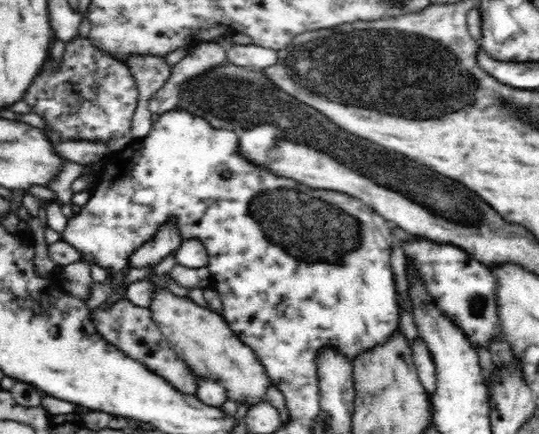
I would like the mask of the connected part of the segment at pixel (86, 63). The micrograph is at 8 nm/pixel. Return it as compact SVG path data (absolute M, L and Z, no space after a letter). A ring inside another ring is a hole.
M79 34L77 35L77 38L73 42L65 44L63 58L59 64L59 67L52 71L46 69L46 64L51 60L52 60L51 58L48 58L47 62L45 63L45 66L43 67L43 70L38 74L38 77L34 80L34 82L30 84L30 88L26 90L26 94L24 94L24 100L31 106L32 112L35 112L36 114L38 114L38 116L41 116L43 120L45 120L45 122L47 122L47 125L49 126L49 128L47 130L43 130L43 132L47 134L47 138L54 144L58 144L58 142L62 142L62 141L82 141L82 140L88 141L88 142L102 142L103 144L106 144L109 147L110 151L113 151L113 152L118 152L118 150L122 150L128 144L130 144L130 142L134 140L132 137L131 124L132 124L132 119L133 119L133 116L134 116L134 113L138 104L138 89L136 88L136 81L132 77L132 74L130 73L129 68L121 61L115 60L114 58L111 58L108 54L106 54L105 52L98 50L98 47L94 47L94 44L92 43L92 40L90 40L90 38L81 38Z

